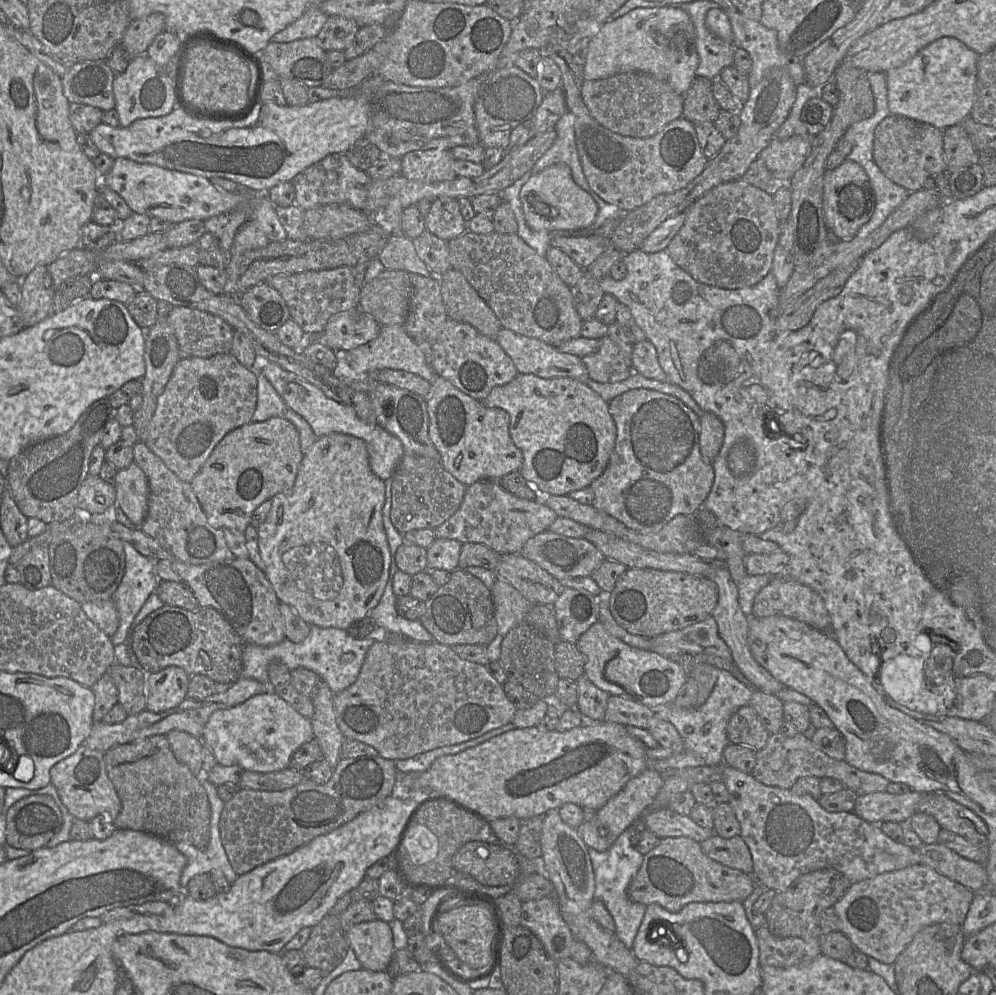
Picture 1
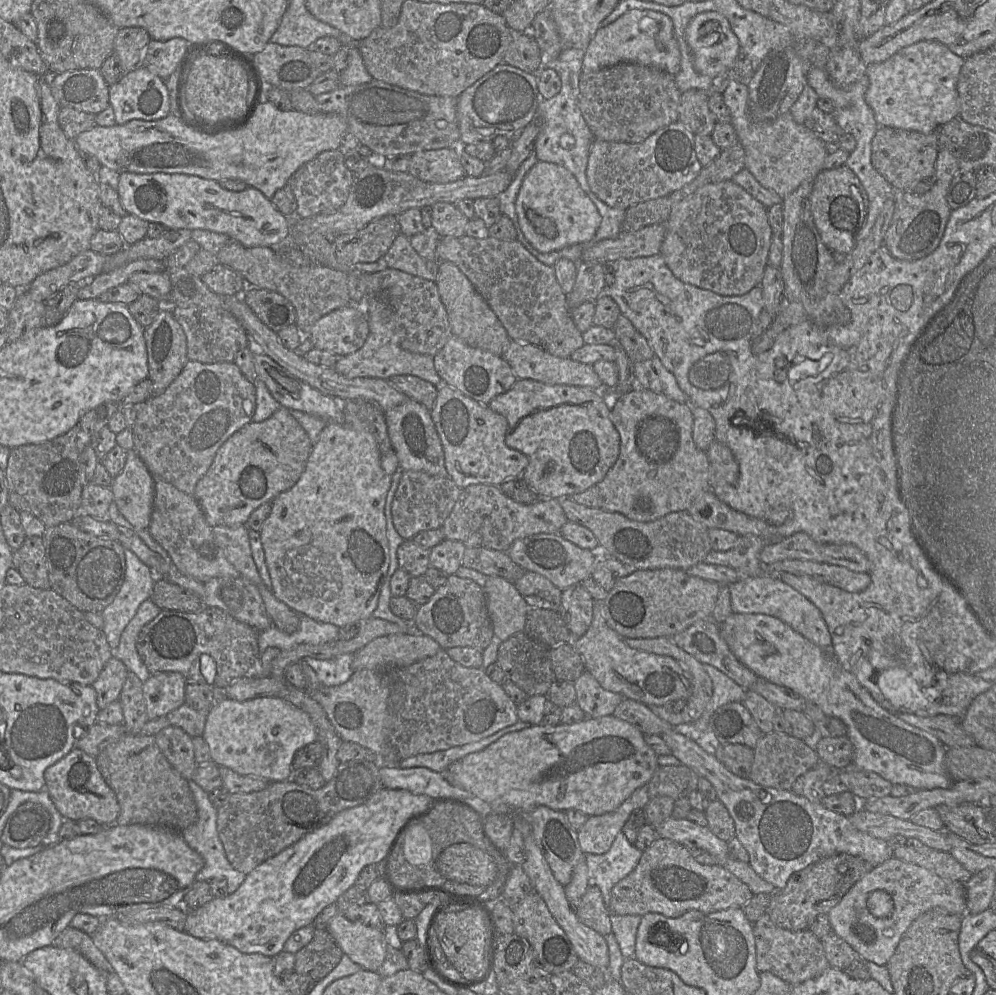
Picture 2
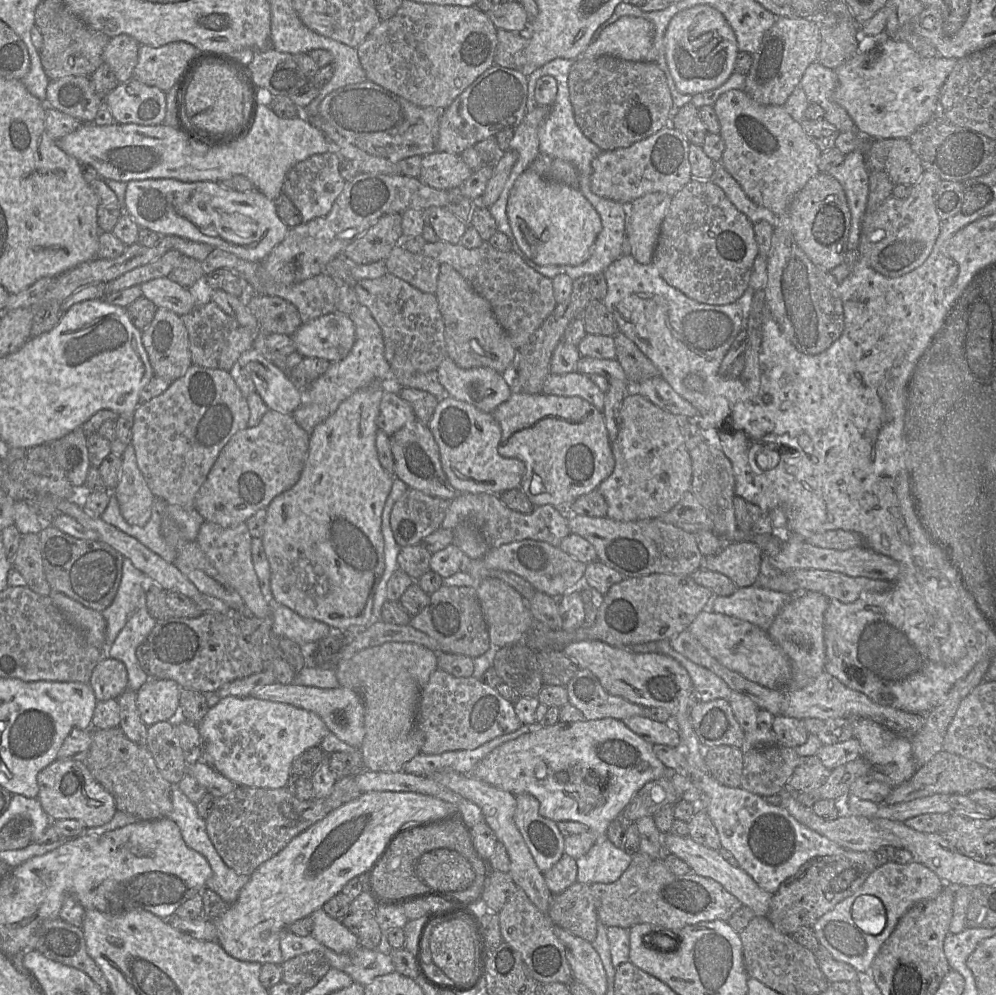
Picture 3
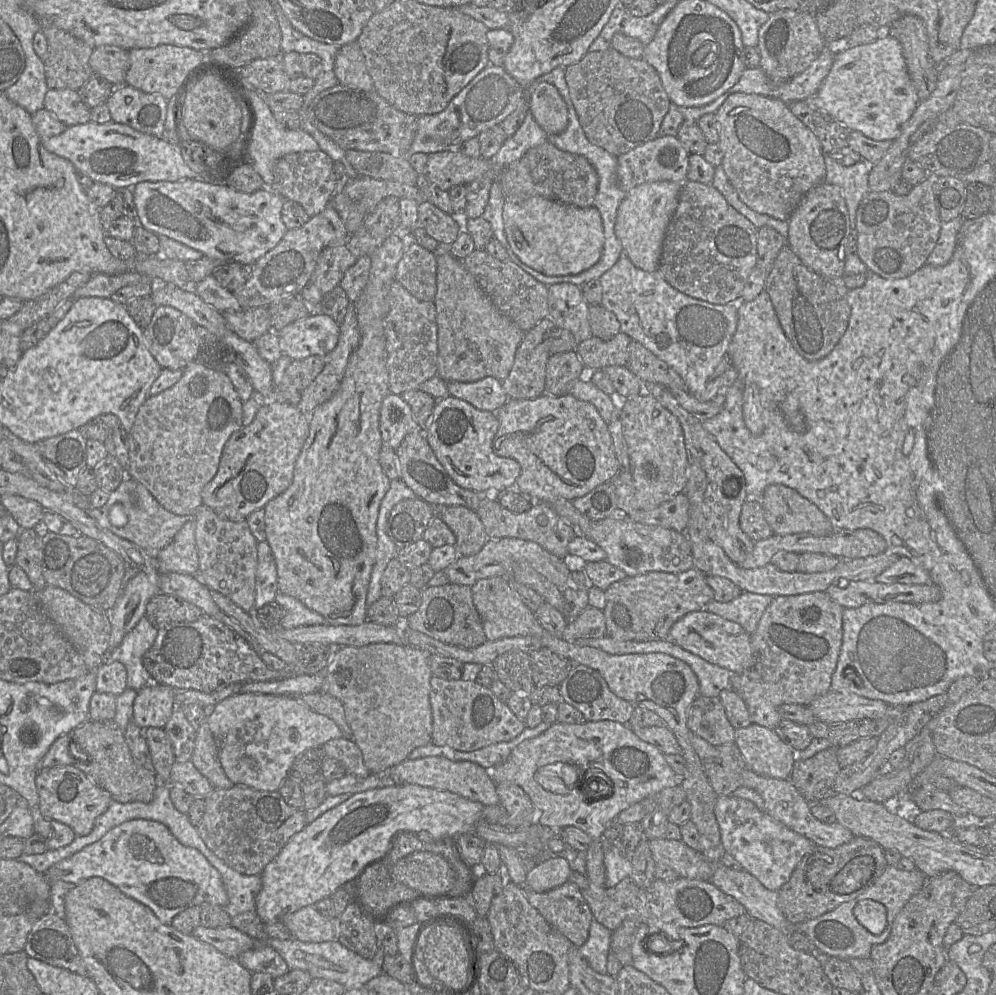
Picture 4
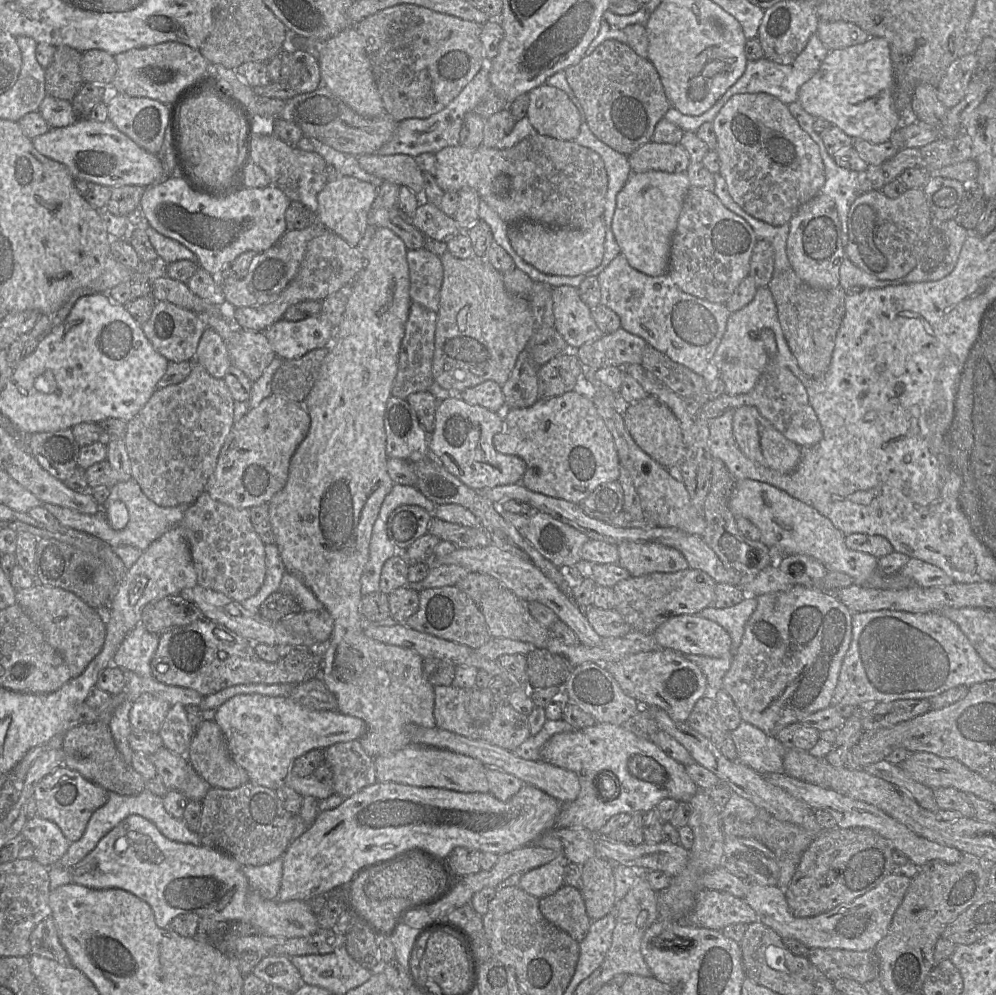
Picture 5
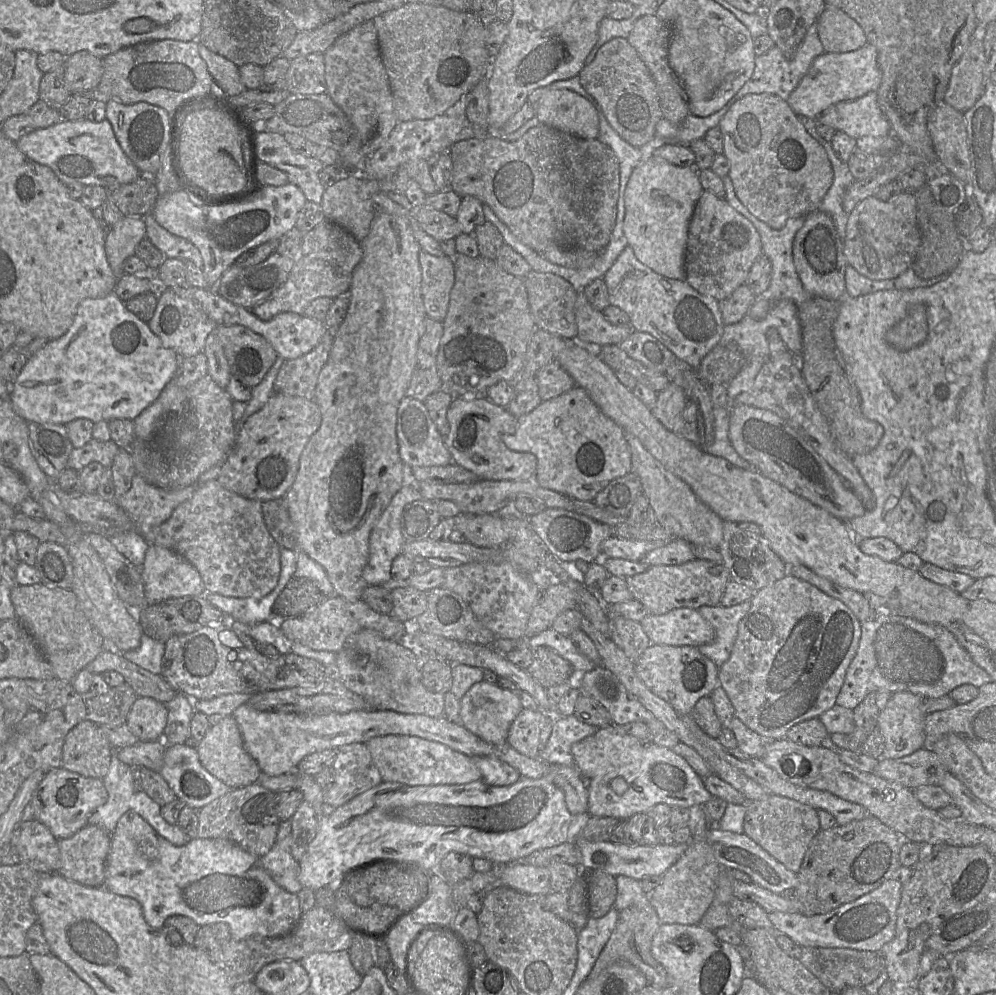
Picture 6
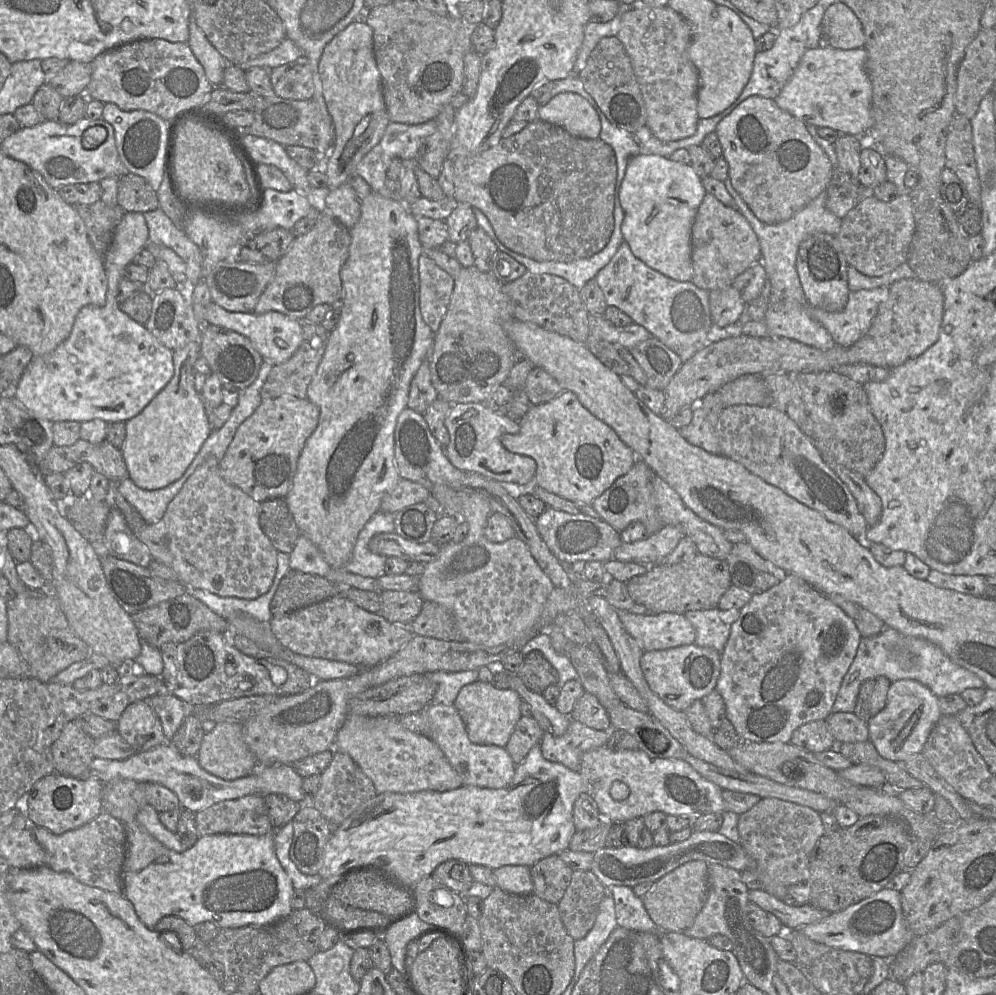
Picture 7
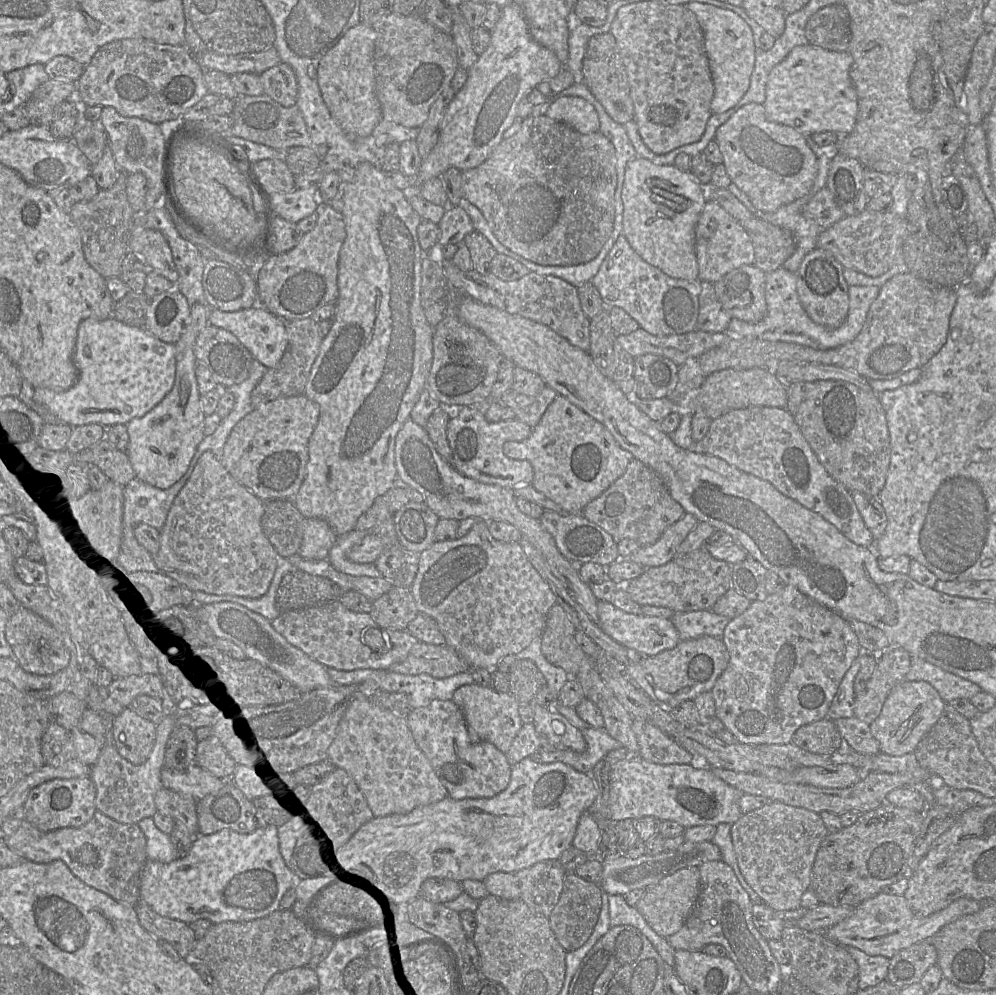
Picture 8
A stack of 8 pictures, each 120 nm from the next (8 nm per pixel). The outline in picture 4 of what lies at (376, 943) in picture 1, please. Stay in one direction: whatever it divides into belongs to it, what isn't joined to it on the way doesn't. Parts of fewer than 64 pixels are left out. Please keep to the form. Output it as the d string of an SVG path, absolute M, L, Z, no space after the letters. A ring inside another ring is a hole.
M313 905L286 915L282 923L293 938L303 942L321 943L337 940L337 921L323 917Z

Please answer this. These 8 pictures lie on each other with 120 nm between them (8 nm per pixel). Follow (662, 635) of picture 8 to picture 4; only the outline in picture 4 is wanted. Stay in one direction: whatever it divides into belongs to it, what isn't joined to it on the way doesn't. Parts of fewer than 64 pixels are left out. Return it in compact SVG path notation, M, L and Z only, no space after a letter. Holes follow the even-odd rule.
M706 610L690 612L676 621L670 629L668 639L707 662L729 670L732 674L743 673L756 662L750 634L738 623Z

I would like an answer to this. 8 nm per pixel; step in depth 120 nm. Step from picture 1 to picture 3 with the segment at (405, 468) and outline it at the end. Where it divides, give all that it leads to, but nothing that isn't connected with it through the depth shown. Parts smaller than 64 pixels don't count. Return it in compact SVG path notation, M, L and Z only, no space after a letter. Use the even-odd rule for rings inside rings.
M408 488L395 502L390 516L390 525L397 544L400 547L420 544L423 538L441 527L450 502Z

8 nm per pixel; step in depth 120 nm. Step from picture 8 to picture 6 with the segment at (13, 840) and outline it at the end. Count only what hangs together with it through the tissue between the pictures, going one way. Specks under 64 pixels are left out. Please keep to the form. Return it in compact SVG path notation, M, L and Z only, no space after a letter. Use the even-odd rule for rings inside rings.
M86 825L68 839L59 839L58 872L85 886L103 886L111 834L95 825Z

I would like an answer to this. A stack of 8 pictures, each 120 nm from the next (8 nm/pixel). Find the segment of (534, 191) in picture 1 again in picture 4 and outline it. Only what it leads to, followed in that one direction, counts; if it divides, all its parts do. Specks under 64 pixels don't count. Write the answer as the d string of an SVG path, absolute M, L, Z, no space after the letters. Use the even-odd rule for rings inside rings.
M533 196L522 202L506 200L502 215L504 232L512 251L524 264L544 275L575 275L592 267L601 256L603 222L594 206L578 208Z

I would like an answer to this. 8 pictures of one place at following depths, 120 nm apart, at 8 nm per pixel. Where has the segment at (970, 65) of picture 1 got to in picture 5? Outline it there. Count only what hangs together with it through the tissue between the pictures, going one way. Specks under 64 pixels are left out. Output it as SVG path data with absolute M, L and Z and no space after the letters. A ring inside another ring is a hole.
M869 37L858 45L832 50L815 75L798 92L798 102L815 118L823 118L852 139L881 144L903 124L893 103L894 75L890 46L882 37Z

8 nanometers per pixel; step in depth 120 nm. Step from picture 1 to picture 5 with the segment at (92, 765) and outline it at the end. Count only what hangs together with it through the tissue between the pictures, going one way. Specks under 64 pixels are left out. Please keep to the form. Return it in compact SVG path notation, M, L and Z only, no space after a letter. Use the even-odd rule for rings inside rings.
M62 765L38 783L34 799L37 816L57 824L64 836L73 843L81 839L93 813L106 804L109 792L84 778L79 772Z

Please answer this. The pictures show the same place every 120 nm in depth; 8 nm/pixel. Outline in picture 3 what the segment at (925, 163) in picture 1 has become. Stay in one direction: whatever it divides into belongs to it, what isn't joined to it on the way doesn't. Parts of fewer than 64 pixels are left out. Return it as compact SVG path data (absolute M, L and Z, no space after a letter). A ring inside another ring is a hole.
M907 138L877 139L865 154L870 170L886 171L894 184L914 185L926 169Z

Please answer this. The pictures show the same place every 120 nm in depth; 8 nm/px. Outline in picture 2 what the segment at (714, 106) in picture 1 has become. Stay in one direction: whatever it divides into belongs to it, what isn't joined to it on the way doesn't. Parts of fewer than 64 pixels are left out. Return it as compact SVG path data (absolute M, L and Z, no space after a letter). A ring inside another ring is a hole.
M690 89L681 95L678 121L695 135L711 136L717 123L708 99L708 93L698 89Z

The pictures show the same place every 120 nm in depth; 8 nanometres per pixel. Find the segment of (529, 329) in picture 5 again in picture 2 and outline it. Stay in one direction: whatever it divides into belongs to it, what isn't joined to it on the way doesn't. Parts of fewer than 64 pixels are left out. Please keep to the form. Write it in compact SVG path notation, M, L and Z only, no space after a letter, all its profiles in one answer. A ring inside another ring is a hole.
M450 261L439 262L436 284L448 314L451 334L471 347L502 356L511 339L496 314L461 270Z

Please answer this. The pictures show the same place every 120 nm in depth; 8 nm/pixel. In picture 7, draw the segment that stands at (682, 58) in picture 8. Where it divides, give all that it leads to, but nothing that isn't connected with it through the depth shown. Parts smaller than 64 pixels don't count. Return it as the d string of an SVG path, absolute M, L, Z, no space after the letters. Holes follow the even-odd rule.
M646 6L623 14L616 37L625 47L642 92L646 107L645 125L662 142L694 135L699 121L699 73L689 56L692 28L688 21L668 6Z

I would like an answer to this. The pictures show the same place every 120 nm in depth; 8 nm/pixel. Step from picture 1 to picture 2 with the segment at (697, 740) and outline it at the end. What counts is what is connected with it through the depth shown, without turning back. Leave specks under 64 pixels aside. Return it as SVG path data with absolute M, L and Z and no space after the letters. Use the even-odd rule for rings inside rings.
M703 664L703 668L712 680L713 695L701 717L694 721L692 726L698 732L705 733L713 713L726 703L742 702L746 689L712 665Z

